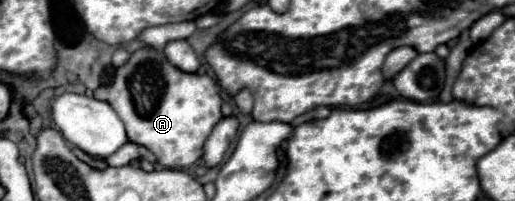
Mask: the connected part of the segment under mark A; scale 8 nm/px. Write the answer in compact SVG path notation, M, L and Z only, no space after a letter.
M141 47L135 53L131 53L129 61L121 67L115 69L113 81L109 85L101 85L93 91L95 99L109 103L115 113L121 117L125 123L125 131L129 135L131 143L147 147L157 161L163 167L169 169L181 169L181 167L191 167L203 157L203 145L211 133L211 129L217 125L217 121L223 117L221 115L221 95L217 89L217 83L213 77L197 75L197 73L183 73L181 69L173 67L169 59L165 59L163 51L157 51L153 47Z

